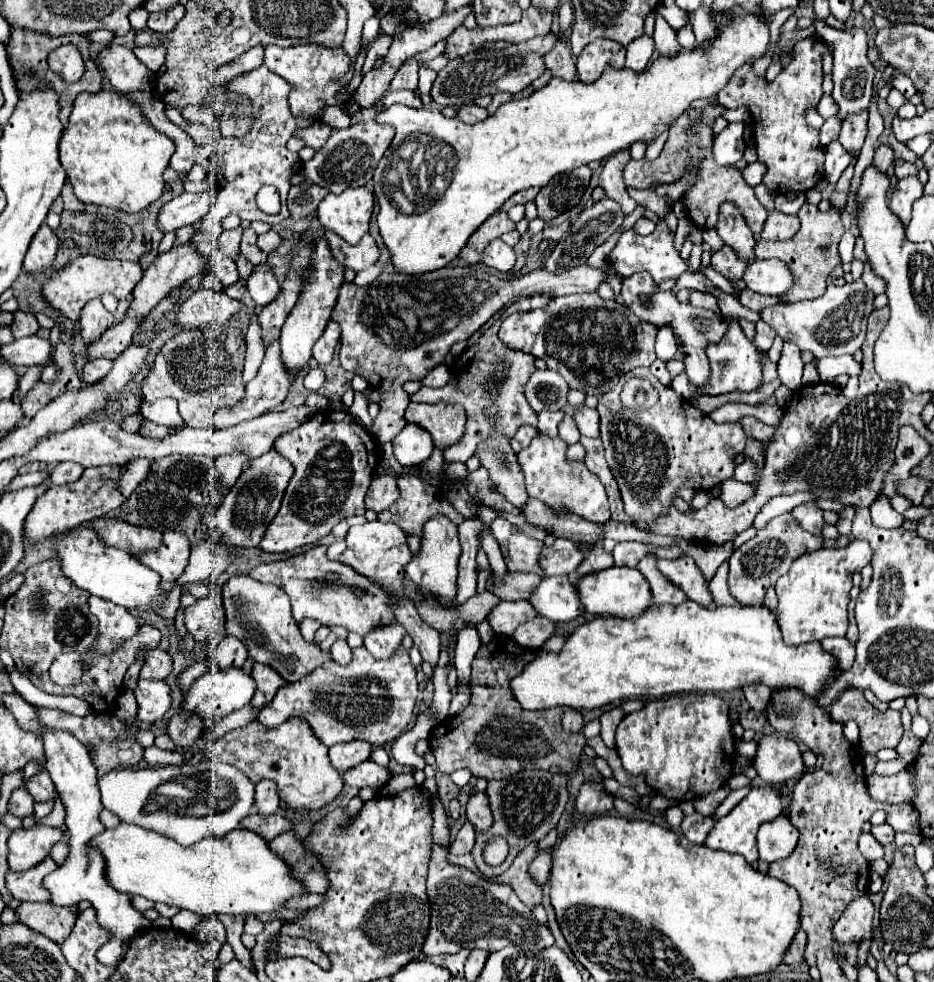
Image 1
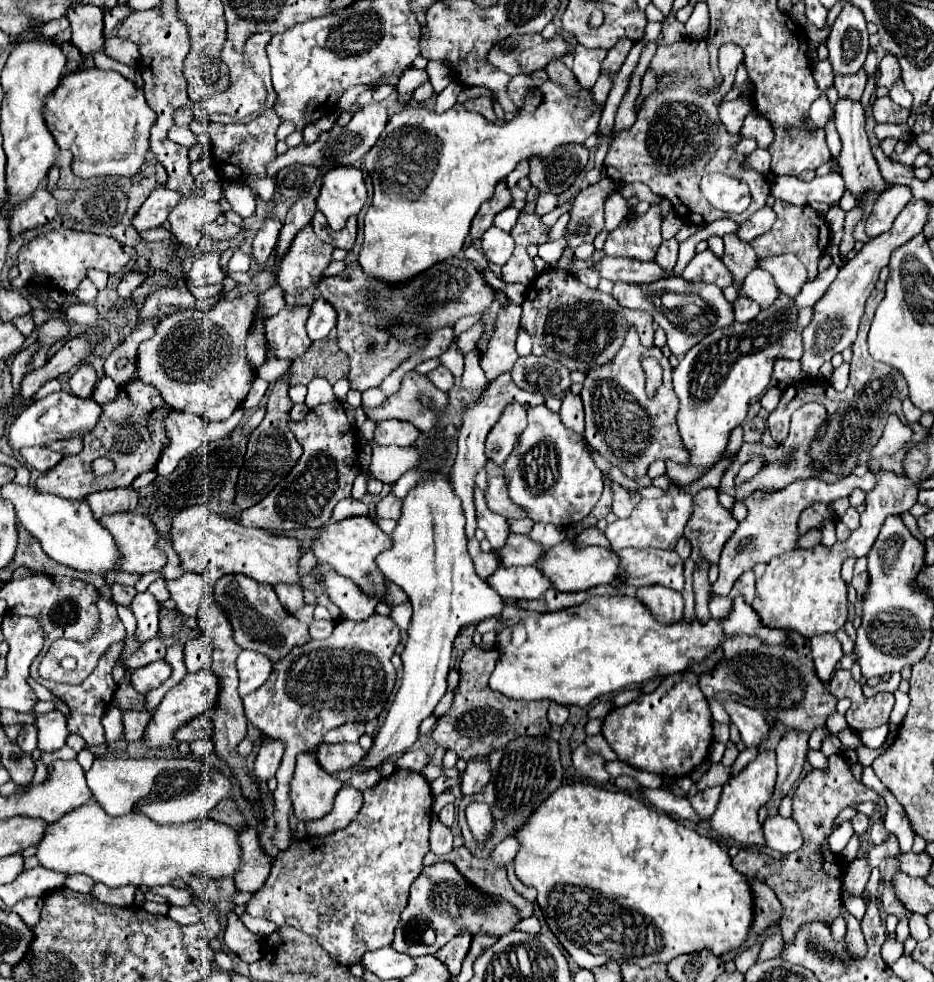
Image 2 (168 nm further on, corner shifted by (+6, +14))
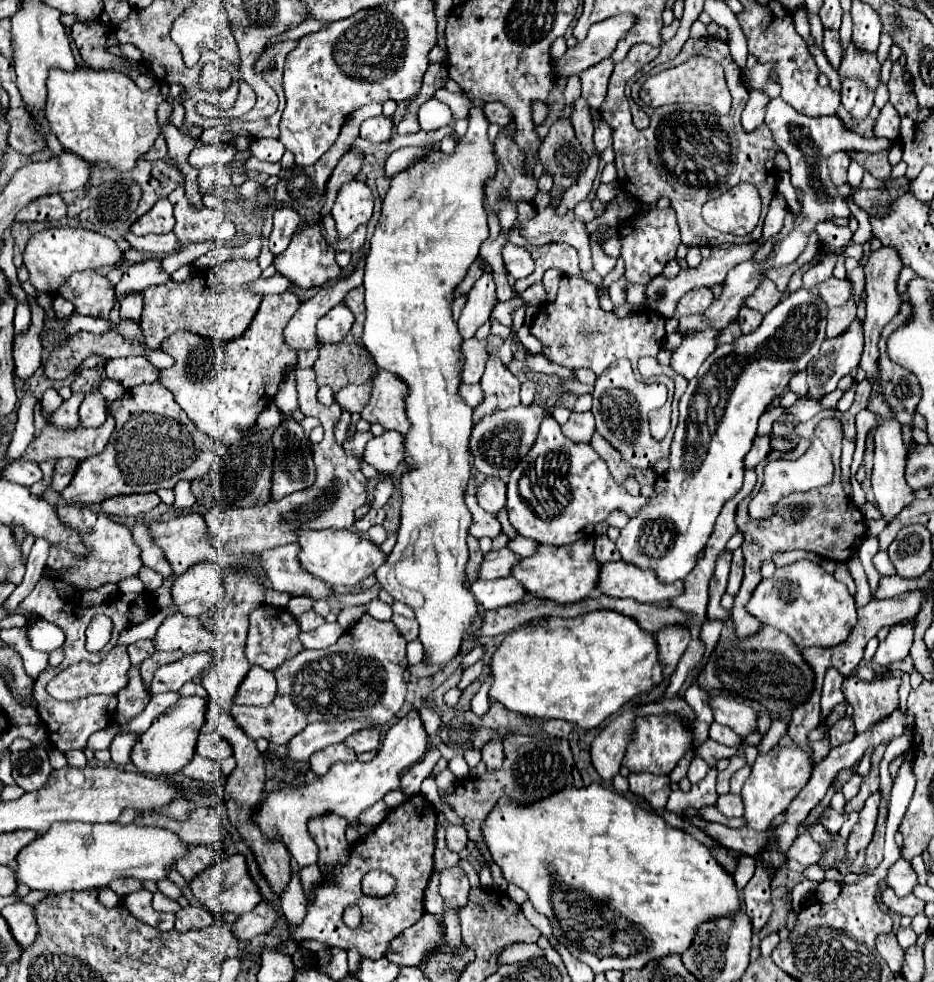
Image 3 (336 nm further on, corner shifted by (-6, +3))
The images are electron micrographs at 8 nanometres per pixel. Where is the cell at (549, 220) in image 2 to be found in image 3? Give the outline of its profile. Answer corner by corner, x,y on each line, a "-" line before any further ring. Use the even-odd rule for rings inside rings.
588,199
581,201
574,208
574,214
577,218
580,218
586,222
592,221
597,217
597,214
591,205
591,201
589,201

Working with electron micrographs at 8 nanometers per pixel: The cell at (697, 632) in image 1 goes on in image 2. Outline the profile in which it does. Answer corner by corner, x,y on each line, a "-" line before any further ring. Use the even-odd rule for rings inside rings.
592,596
586,602
572,608
526,616
524,620
520,620
520,624
526,628
528,636
526,642
518,648
514,648
510,642
510,628
498,632
496,646
500,650
500,660
496,662
494,672
490,674
490,688
512,700
526,700
526,702
550,700
562,706
580,706
580,708
586,708
592,700
618,692
626,686
640,686
658,676
670,676
688,670
692,662
700,662
706,656
706,652
716,650
716,646
724,642
726,634
742,632
742,634
758,636
766,644
784,644
784,632
766,628
760,616
754,612
754,608
748,606
742,598
734,600
734,608
728,618
720,622
710,620
708,624
700,624
698,620
694,620
692,624
680,622
672,626
656,624
656,620
648,616
640,600
630,596

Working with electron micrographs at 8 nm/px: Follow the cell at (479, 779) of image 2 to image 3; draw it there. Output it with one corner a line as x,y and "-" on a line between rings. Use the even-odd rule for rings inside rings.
490,741
482,749
482,761
486,763
486,771
498,771
502,767
502,741

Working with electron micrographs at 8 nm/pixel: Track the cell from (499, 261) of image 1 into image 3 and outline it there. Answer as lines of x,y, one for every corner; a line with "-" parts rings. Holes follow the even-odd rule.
506,243
502,247
502,257
504,257
504,265
506,271
514,277
514,279
522,279
528,277
534,271
534,261
530,257
530,253
524,247

